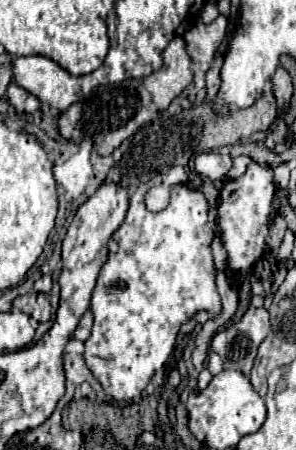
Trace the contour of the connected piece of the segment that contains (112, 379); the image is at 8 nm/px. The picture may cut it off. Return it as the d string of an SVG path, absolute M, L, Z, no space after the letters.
M155 176L147 184L135 188L129 200L129 210L121 228L113 234L119 246L117 254L103 264L97 278L97 286L91 296L91 310L95 316L91 338L85 342L85 362L93 376L103 384L105 392L117 402L137 400L149 378L161 368L175 348L175 336L179 326L193 318L195 312L207 310L211 316L221 312L221 296L215 286L215 264L211 254L213 232L207 224L207 198L201 190L193 190L185 184L171 188L171 202L165 210L153 214L145 208L145 194L151 186L161 184L161 176Z

